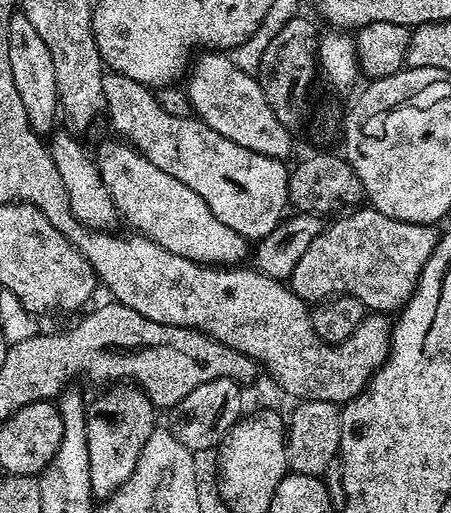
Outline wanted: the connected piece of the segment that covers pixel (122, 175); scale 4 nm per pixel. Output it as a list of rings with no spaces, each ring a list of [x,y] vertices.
[[[116,143],[120,144],[114,145],[109,152],[98,156],[98,167],[102,174],[102,182],[106,182],[106,190],[110,190],[110,198],[114,202],[117,213],[123,219],[125,216],[137,228],[135,231],[139,235],[170,250],[170,254],[178,254],[182,258],[205,266],[236,266],[243,261],[240,259],[247,252],[249,255],[249,241],[234,230],[230,230],[230,226],[226,226],[226,222],[218,222],[218,218],[214,218],[210,206],[206,206],[206,202],[202,202],[202,198],[198,198],[198,194],[194,194],[194,190],[190,190],[190,186],[186,186],[186,182],[178,182],[178,178],[166,174],[166,170],[158,170],[158,166],[154,166],[154,162],[147,160],[142,153],[137,152],[127,143]]]

